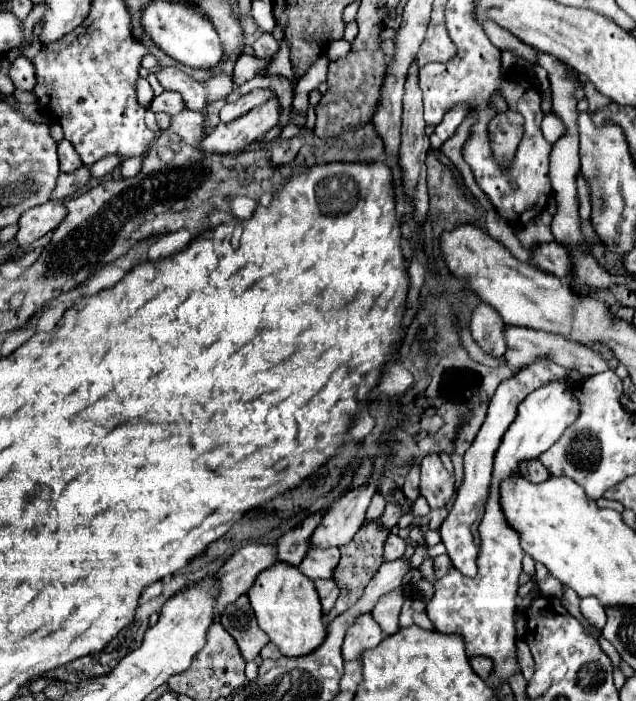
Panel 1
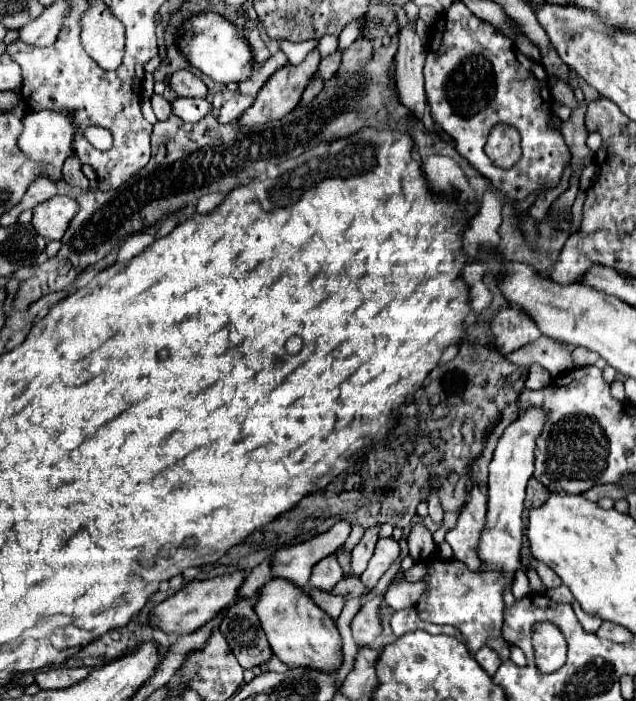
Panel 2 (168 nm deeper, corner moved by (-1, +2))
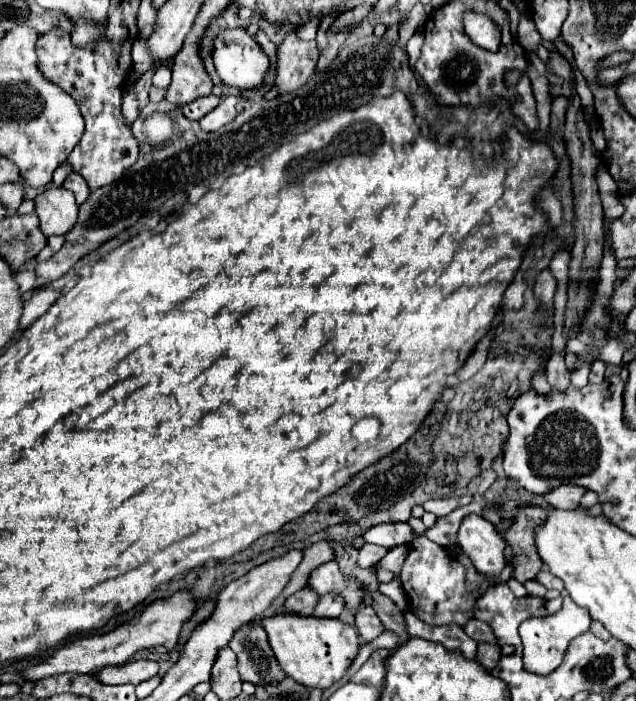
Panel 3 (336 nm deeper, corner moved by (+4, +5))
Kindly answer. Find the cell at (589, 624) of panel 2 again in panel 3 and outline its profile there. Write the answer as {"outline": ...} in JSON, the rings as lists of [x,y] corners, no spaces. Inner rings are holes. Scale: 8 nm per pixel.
{"outline":[[[564,598],[564,606],[560,612],[546,616],[546,618],[530,618],[526,622],[522,622],[520,626],[520,636],[524,642],[524,666],[530,672],[536,674],[550,674],[564,658],[564,652],[570,644],[572,638],[576,638],[578,634],[586,632],[590,626],[590,614],[584,608],[578,608],[572,598]]]}

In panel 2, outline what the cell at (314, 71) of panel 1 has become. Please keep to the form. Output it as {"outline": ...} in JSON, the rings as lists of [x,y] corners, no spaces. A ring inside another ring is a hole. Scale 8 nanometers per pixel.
{"outline":[[[351,21],[351,23],[343,29],[343,33],[339,35],[339,47],[337,47],[337,51],[343,53],[357,37],[359,37],[359,23],[357,23],[357,21]]]}

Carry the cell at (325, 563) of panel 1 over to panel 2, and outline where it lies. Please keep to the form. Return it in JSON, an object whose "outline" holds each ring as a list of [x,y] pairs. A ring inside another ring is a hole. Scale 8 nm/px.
{"outline":[[[329,555],[315,565],[311,579],[309,579],[309,585],[315,589],[321,589],[321,591],[329,591],[341,577],[343,577],[343,571],[337,563],[337,557]]]}

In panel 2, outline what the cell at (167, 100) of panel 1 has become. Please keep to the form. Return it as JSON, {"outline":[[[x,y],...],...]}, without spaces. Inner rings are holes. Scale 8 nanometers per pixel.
{"outline":[[[175,97],[173,103],[173,113],[177,117],[181,117],[183,121],[189,121],[189,123],[195,123],[199,119],[203,119],[209,111],[211,111],[211,103],[207,99],[183,99],[183,97]]]}

